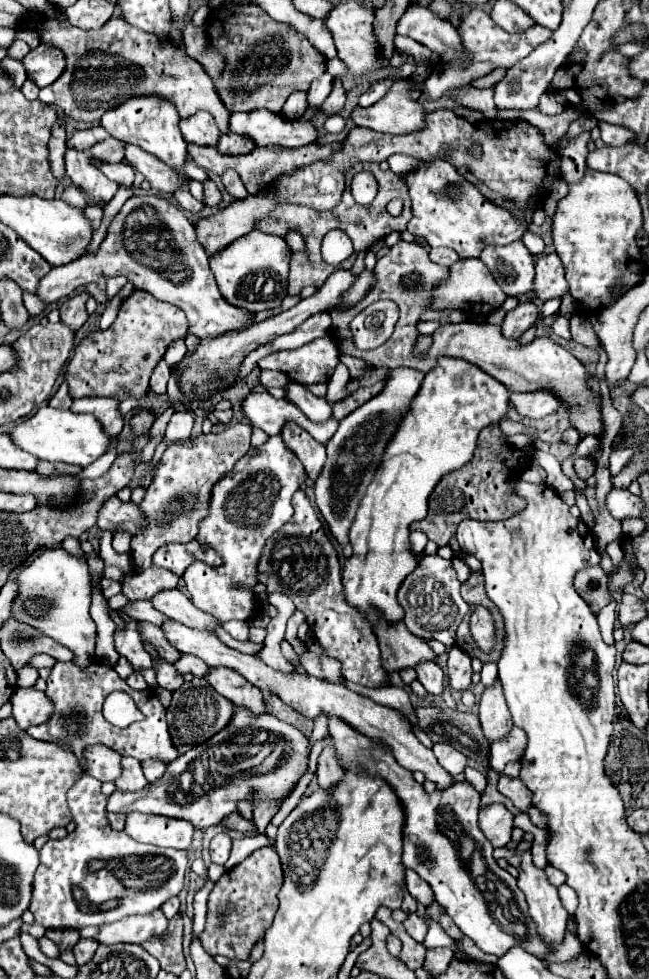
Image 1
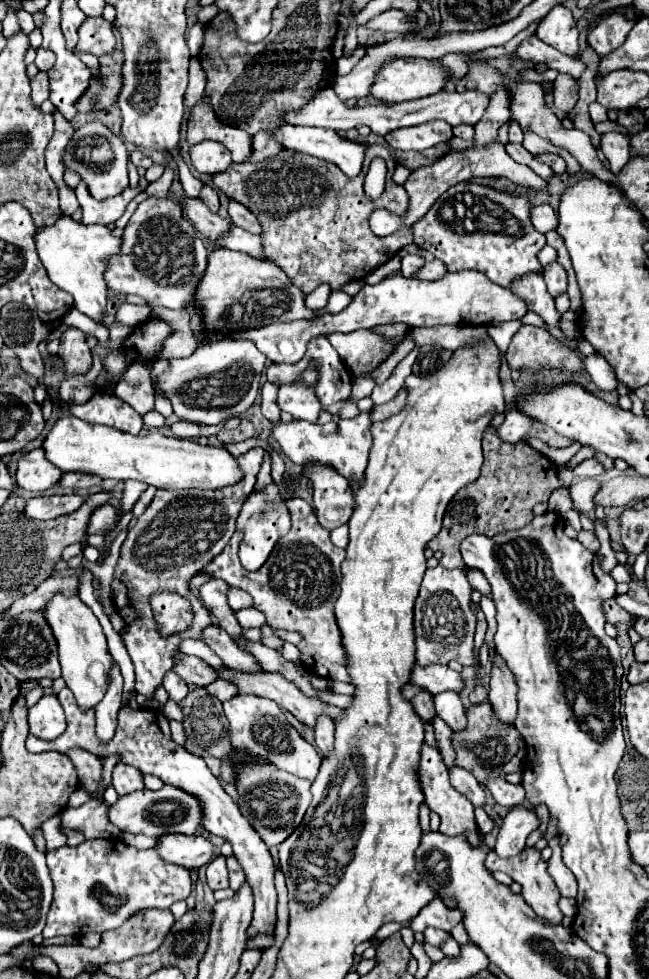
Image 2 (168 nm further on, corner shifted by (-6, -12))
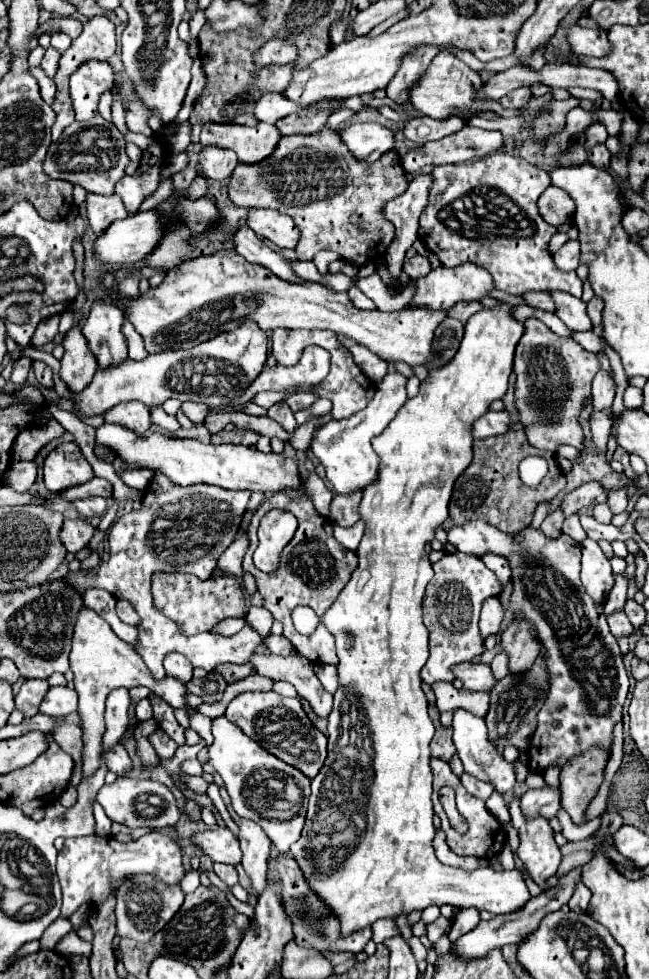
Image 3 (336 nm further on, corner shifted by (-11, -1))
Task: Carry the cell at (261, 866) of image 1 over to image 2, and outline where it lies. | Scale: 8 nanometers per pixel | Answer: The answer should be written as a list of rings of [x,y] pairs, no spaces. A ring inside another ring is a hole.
[[[260,933],[260,935],[250,937],[246,941],[246,949],[260,949],[260,951],[264,951],[264,949],[268,949],[272,945],[274,945],[274,933]]]

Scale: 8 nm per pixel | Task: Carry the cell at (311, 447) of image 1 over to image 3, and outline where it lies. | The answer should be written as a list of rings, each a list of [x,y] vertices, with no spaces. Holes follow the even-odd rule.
[[[353,492],[351,496],[337,494],[331,502],[331,522],[339,524],[343,528],[353,526],[361,520],[359,516],[359,504],[361,504],[361,492]]]

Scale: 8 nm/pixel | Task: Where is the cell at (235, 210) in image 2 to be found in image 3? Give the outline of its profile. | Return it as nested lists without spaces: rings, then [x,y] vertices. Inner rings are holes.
[[[249,210],[249,228],[259,236],[265,238],[277,248],[293,250],[299,240],[299,230],[295,228],[289,216],[277,214],[273,210]]]

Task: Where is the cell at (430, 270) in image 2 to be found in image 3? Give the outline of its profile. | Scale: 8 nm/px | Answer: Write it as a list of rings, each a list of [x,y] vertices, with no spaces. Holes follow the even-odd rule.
[[[417,254],[417,256],[409,258],[409,260],[405,258],[403,272],[407,272],[409,278],[421,278],[421,276],[425,276],[425,274],[431,272],[431,264],[429,264],[429,260],[425,256]]]

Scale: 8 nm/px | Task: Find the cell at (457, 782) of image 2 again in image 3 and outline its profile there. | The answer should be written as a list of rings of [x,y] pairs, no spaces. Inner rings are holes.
[[[463,774],[463,776],[461,776],[461,784],[465,786],[465,790],[467,790],[471,796],[475,796],[475,798],[479,798],[479,800],[487,800],[487,798],[493,794],[493,788],[491,788],[487,782],[481,782],[481,780],[477,780],[477,778],[469,776],[469,774]]]

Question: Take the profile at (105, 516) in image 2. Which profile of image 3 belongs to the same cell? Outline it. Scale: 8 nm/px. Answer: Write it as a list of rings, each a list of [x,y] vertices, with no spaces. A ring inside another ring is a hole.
[[[95,496],[95,498],[85,498],[85,500],[75,500],[73,506],[75,506],[77,512],[79,512],[81,516],[85,516],[87,520],[93,518],[93,516],[103,516],[105,510],[107,510],[107,502],[105,502],[103,498],[99,498],[99,496]]]

